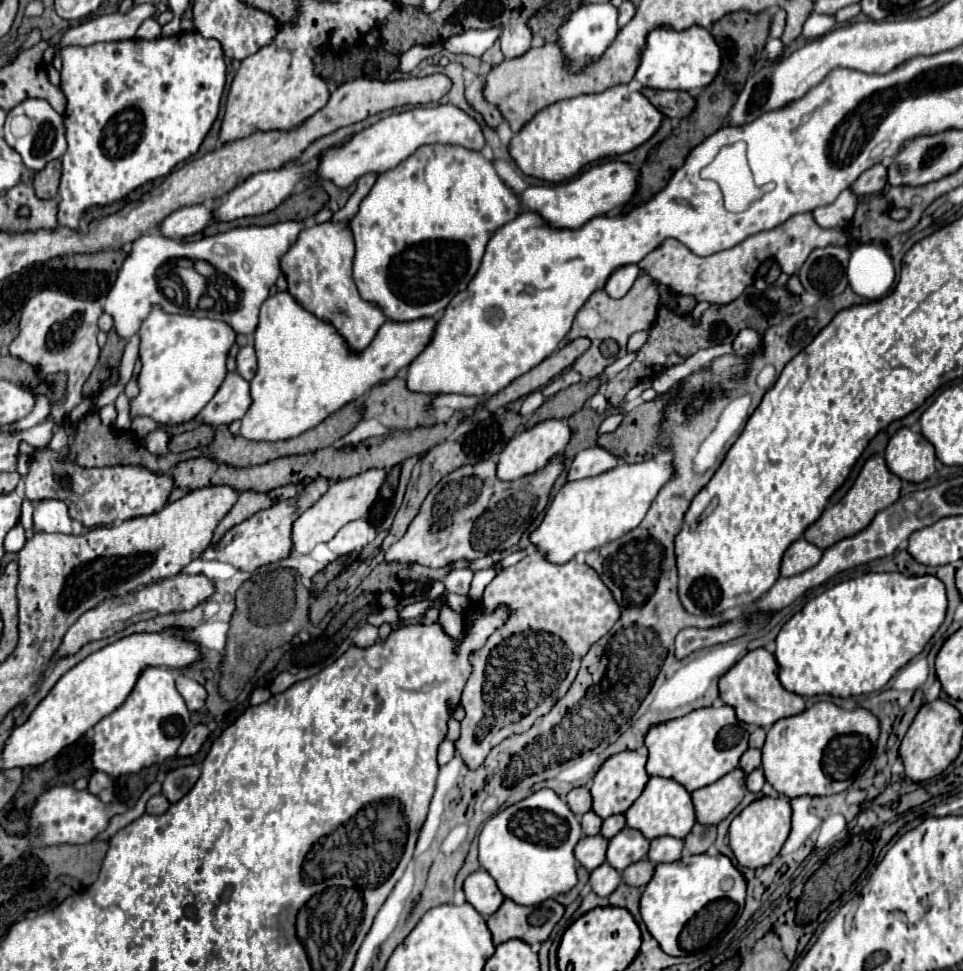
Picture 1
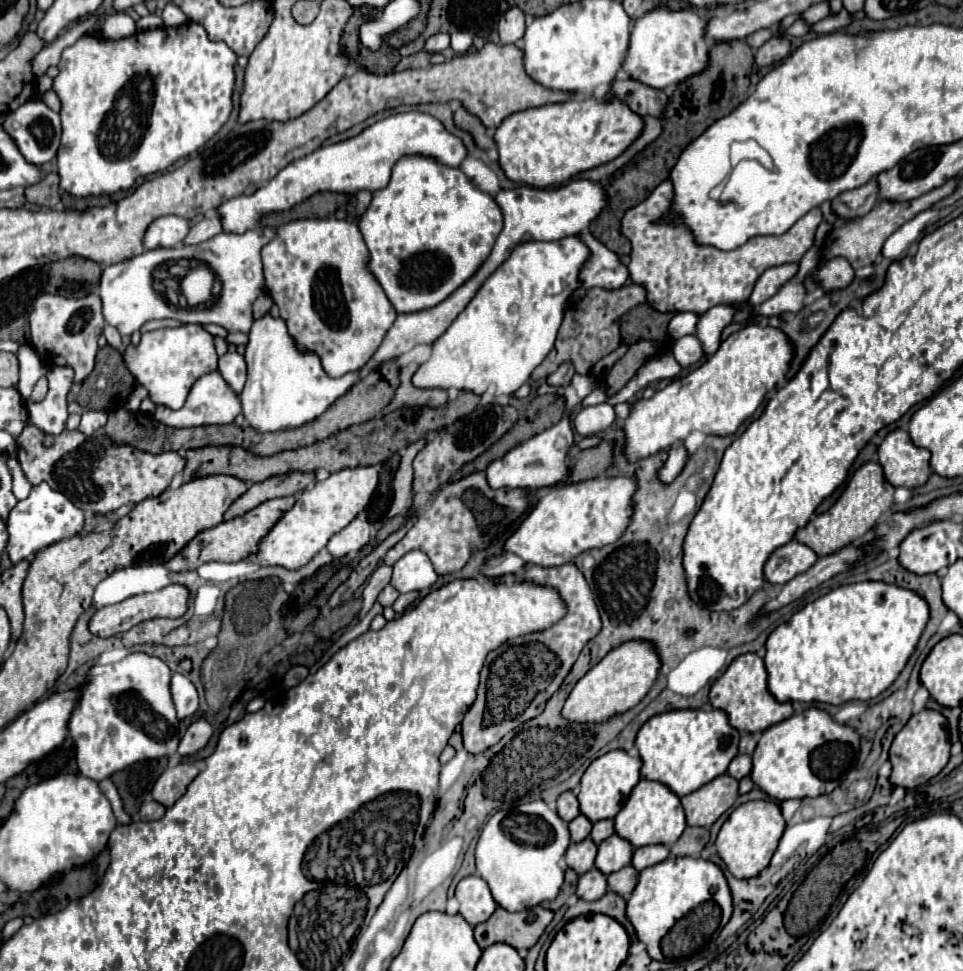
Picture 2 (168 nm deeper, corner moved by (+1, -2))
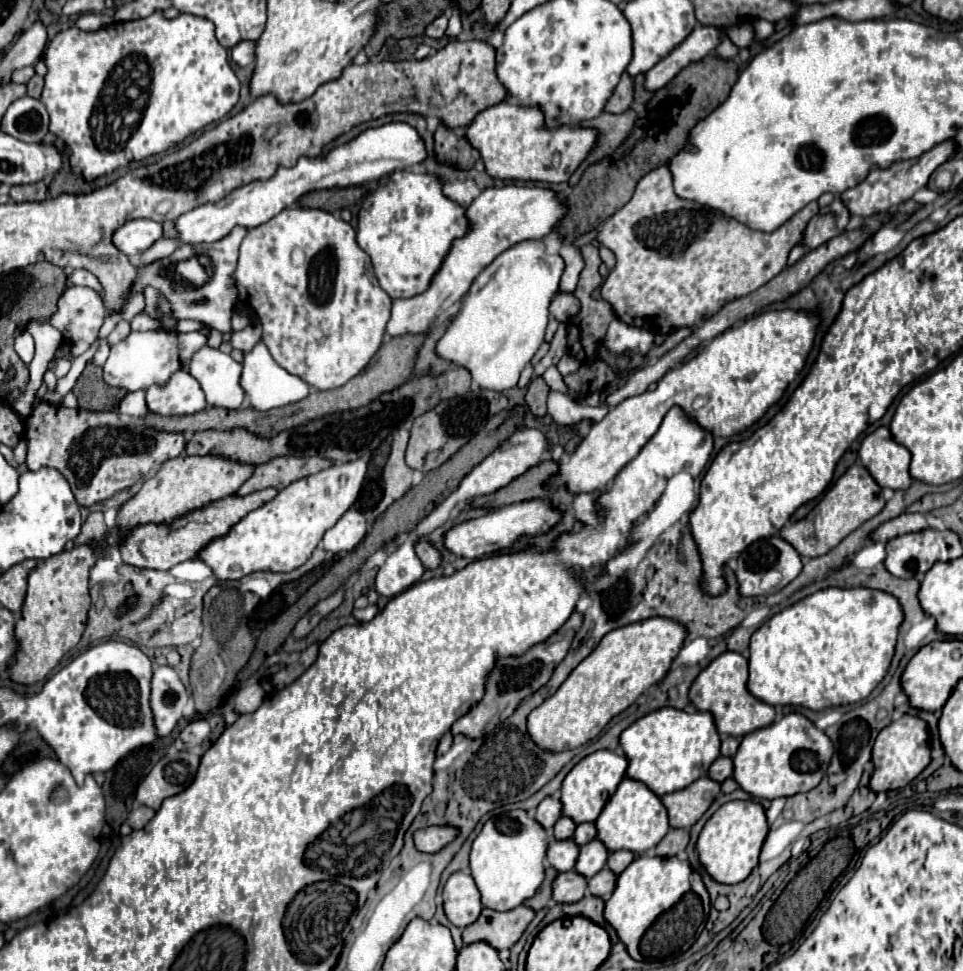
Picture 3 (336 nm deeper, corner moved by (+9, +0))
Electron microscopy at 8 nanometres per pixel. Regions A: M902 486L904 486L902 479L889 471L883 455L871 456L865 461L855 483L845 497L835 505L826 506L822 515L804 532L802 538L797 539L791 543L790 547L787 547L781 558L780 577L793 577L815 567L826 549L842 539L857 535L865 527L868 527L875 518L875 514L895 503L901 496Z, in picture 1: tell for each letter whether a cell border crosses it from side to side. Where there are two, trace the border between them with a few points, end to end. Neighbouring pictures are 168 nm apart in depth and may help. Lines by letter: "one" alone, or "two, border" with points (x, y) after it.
A: two, border (802, 538), (812, 542), (823, 552)

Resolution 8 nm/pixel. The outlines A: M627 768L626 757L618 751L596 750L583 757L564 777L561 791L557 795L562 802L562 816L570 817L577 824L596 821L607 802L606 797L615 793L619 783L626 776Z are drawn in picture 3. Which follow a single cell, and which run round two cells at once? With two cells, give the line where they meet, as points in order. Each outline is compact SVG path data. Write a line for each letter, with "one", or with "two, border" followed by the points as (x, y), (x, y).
A: one

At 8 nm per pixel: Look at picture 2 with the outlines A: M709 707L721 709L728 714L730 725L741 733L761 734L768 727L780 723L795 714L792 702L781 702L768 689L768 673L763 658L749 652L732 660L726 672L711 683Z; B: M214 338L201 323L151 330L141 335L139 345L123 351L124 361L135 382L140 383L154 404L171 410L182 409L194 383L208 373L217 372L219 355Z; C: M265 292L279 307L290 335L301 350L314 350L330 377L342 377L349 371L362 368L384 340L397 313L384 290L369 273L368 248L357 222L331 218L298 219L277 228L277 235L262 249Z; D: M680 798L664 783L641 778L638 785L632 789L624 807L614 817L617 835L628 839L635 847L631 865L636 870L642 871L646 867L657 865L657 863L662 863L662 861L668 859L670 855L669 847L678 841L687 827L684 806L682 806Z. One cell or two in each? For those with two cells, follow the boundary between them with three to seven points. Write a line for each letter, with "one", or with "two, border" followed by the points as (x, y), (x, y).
A: one
B: one
C: one
D: two, border (668, 847), (657, 842), (635, 848)

